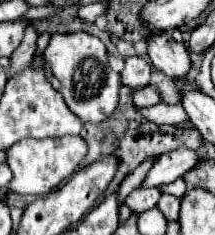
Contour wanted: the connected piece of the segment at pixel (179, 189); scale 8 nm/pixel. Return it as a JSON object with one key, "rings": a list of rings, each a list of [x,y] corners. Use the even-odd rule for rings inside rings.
{"rings":[[[173,181],[171,185],[161,185],[159,191],[161,191],[161,193],[171,193],[171,195],[175,195],[175,197],[181,199],[181,197],[185,195],[187,187],[185,187],[185,181]]]}

